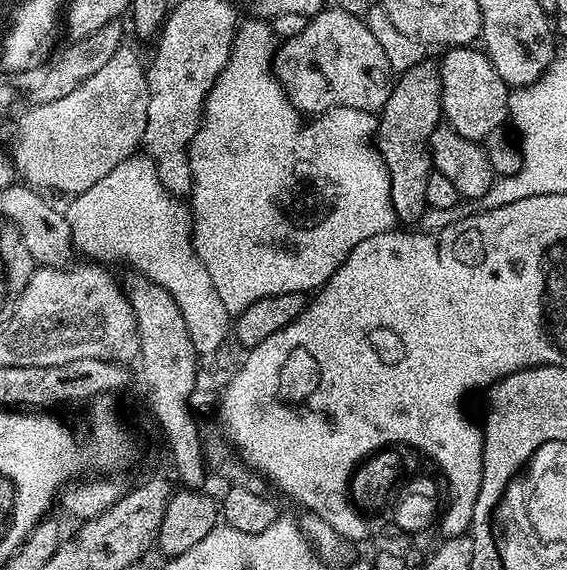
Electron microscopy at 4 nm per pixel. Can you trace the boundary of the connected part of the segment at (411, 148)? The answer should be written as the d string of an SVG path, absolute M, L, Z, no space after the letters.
M426 58L397 77L388 102L380 109L376 120L376 147L388 170L394 218L401 223L403 220L406 223L403 225L417 225L427 210L424 193L428 187L428 174L434 171L430 139L432 130L436 130L443 120L438 64Z

